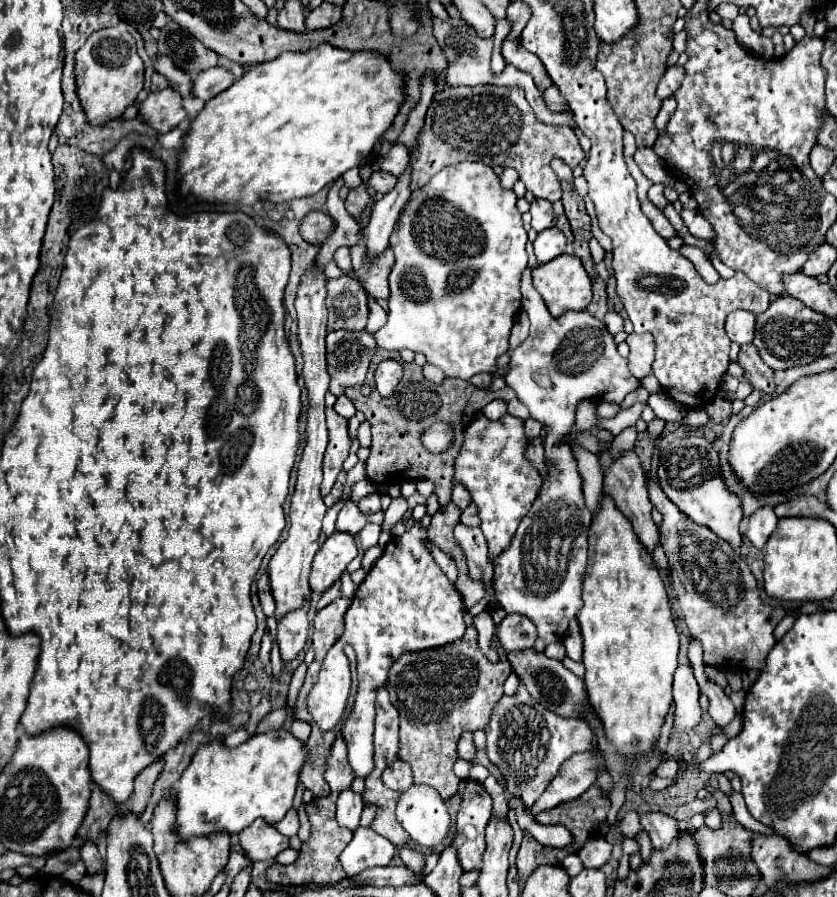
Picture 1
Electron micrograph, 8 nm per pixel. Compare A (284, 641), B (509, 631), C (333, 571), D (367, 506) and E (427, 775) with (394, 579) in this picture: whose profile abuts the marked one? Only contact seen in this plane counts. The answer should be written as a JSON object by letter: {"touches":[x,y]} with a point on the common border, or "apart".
{"A":"apart","B":"apart","C":"apart","D":"apart","E":{"touches":[420,650]}}

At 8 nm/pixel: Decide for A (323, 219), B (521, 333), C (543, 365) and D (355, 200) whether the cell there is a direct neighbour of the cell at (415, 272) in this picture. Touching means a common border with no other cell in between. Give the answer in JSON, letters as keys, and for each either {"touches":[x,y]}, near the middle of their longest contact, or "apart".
{"A":"apart","B":{"touches":[511,329]},"C":{"touches":[520,290]},"D":"apart"}

